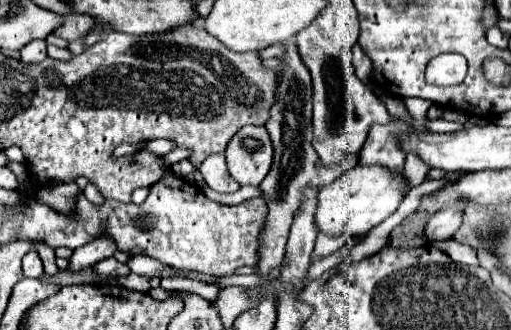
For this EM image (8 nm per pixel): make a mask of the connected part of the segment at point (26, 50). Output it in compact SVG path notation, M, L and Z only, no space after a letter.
M41 39L41 41L29 41L29 45L25 45L21 49L21 61L25 63L39 63L47 57L47 51L45 51L47 43Z

